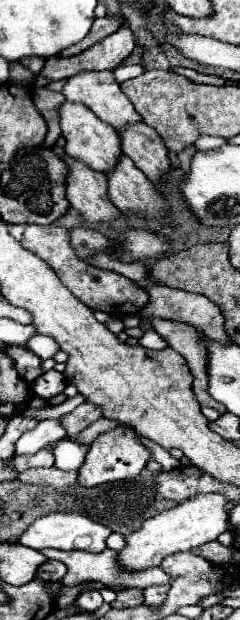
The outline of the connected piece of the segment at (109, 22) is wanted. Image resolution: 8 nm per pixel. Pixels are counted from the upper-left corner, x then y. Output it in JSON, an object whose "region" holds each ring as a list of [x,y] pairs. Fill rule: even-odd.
{"region":[[[108,17],[96,19],[96,21],[94,21],[94,27],[90,29],[90,35],[86,35],[86,39],[82,39],[82,43],[76,43],[74,47],[62,51],[60,55],[62,55],[62,57],[68,57],[68,55],[74,55],[74,53],[82,53],[82,51],[86,51],[88,47],[92,47],[94,43],[98,43],[98,41],[102,41],[104,37],[112,35],[118,27],[120,27],[120,21],[118,21],[118,19],[108,19]]]}

